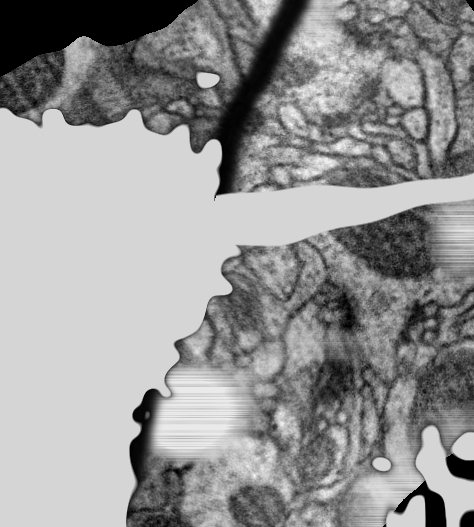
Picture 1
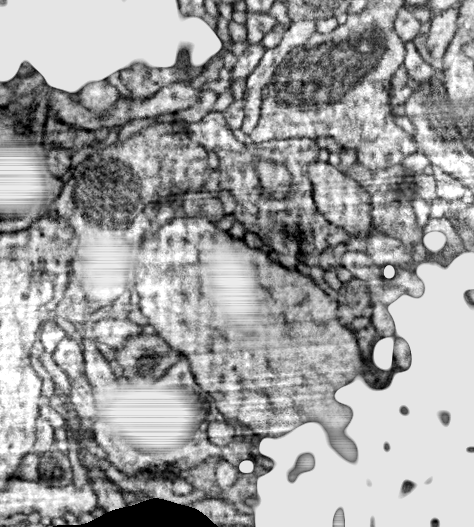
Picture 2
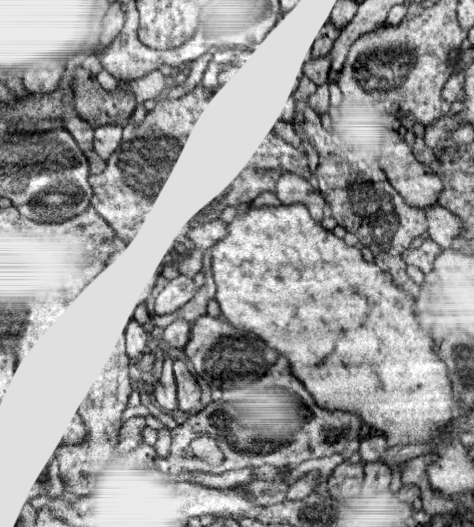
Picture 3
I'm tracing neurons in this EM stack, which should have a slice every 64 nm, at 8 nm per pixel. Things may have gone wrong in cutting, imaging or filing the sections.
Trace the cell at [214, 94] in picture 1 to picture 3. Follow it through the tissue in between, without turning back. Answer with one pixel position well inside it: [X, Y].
[107, 139]

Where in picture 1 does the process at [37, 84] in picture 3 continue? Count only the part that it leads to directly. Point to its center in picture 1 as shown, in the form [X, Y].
[226, 2]

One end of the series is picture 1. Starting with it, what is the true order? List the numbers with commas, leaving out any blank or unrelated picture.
1, 2, 3

